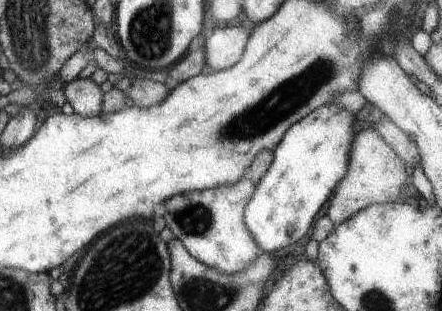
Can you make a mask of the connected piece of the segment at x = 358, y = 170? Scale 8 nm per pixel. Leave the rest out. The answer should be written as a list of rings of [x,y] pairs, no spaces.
[[[374,127],[362,129],[356,133],[352,142],[346,175],[334,189],[334,197],[330,201],[327,215],[337,224],[367,205],[404,200],[406,192],[403,186],[406,184],[406,177],[406,163],[397,156],[380,133]]]

